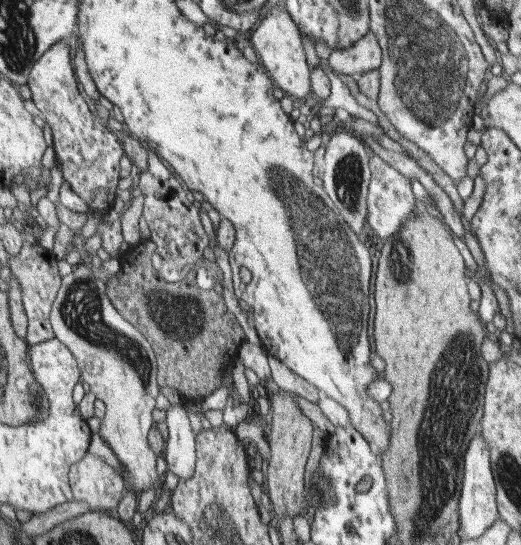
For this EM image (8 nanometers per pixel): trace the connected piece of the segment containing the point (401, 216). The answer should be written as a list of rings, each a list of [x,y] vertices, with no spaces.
[[[371,151],[371,182],[368,187],[368,213],[366,215],[367,225],[381,239],[394,236],[401,225],[405,223],[415,212],[419,203],[412,192],[412,183],[408,177],[401,175],[394,167],[391,167],[384,159],[381,159],[374,151]]]

